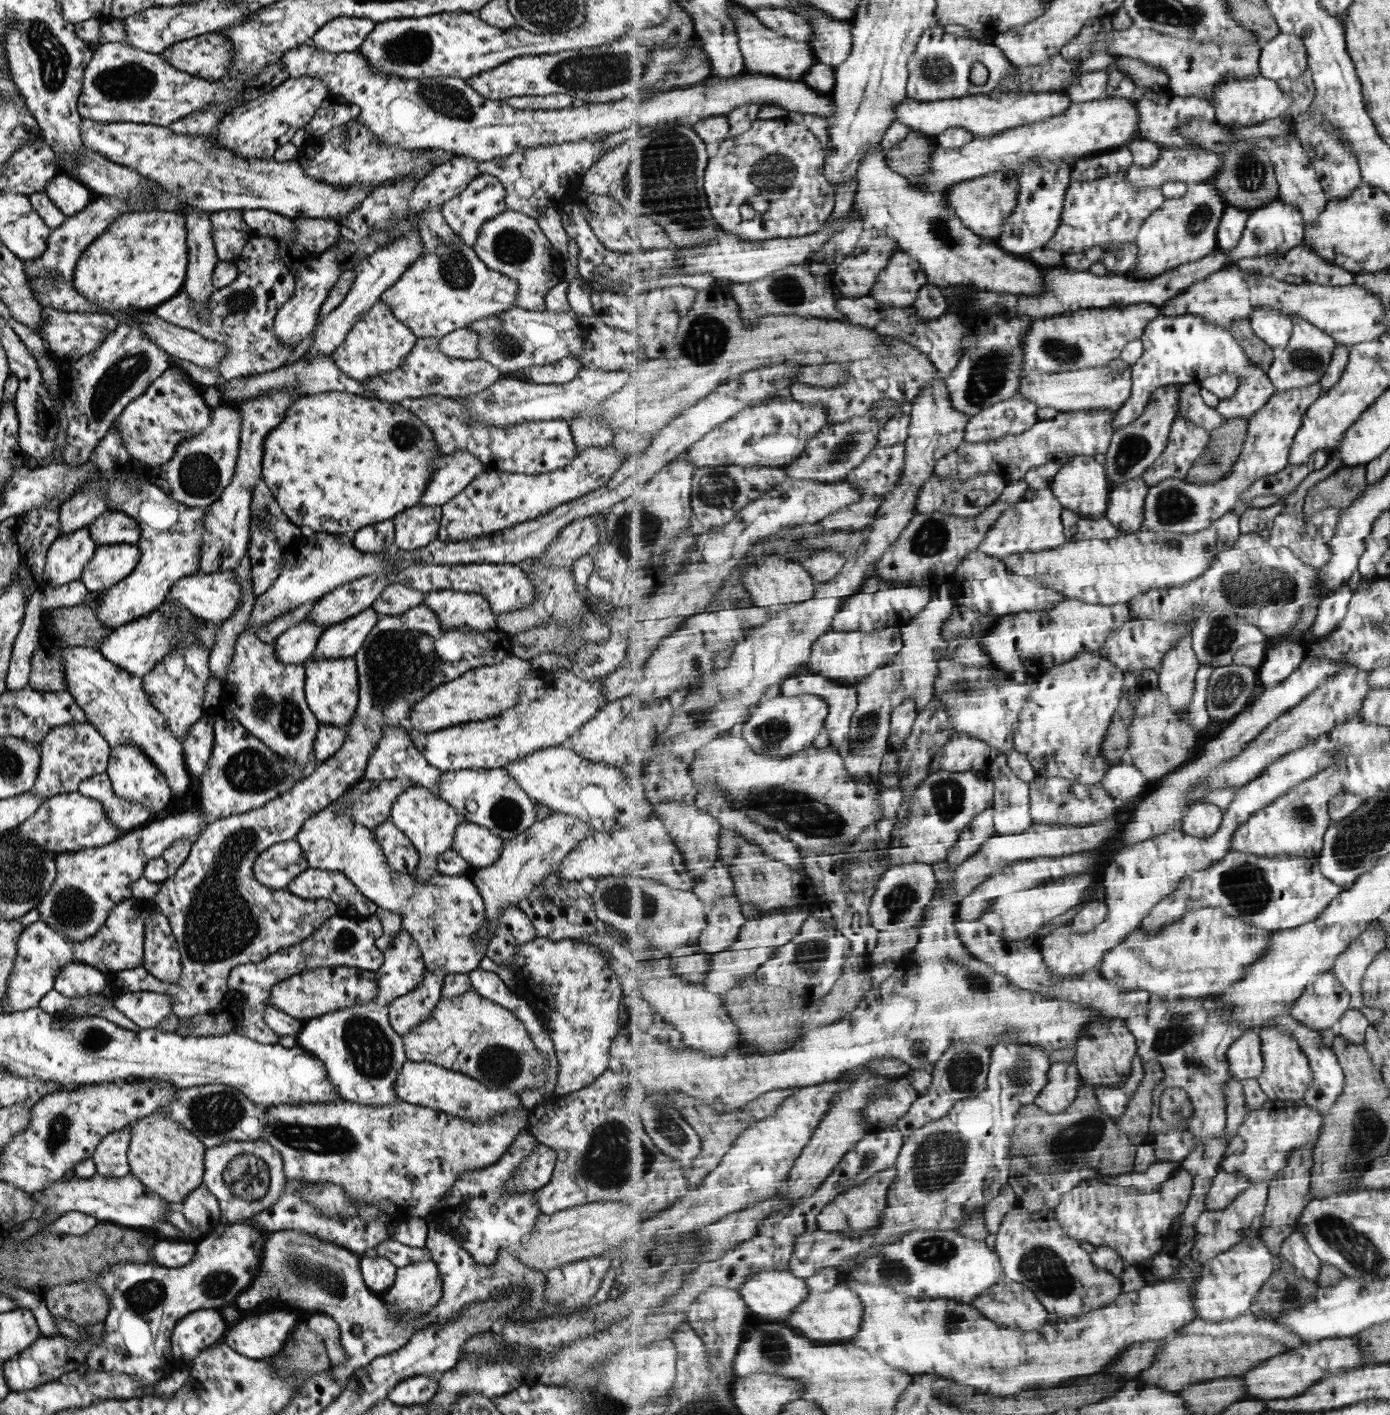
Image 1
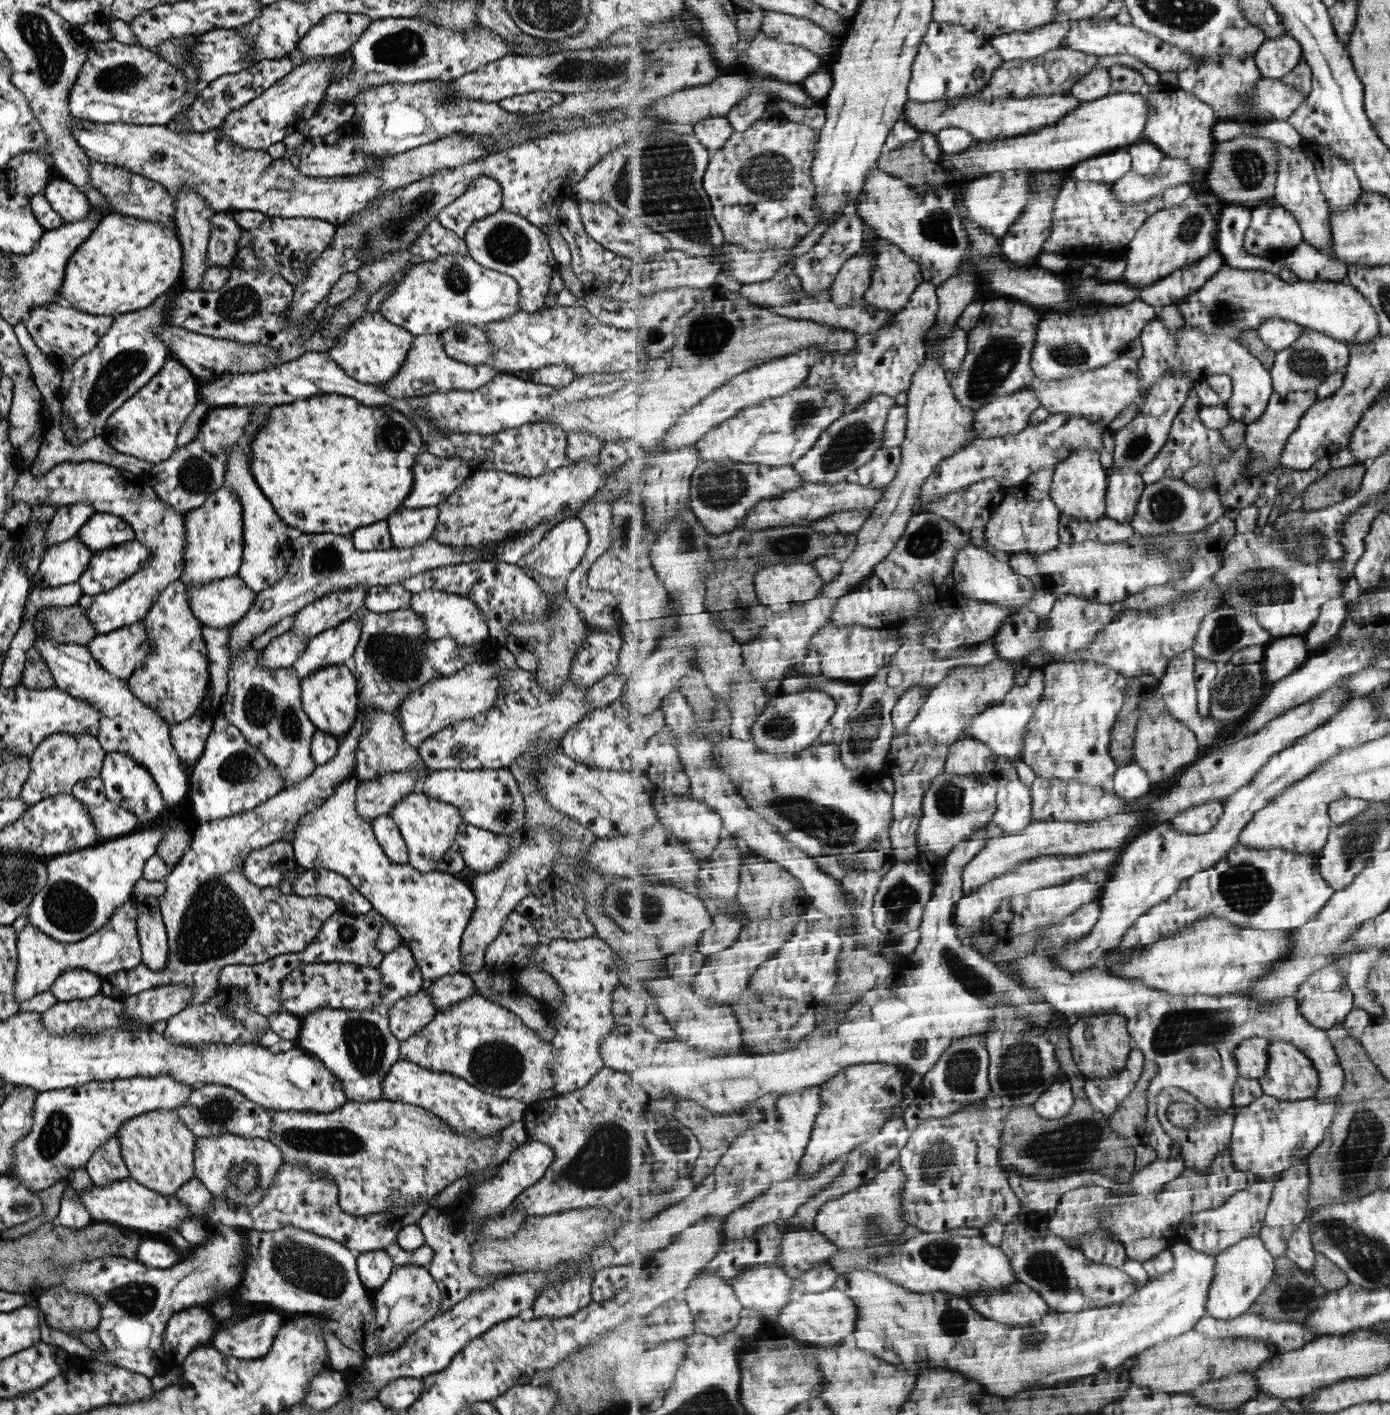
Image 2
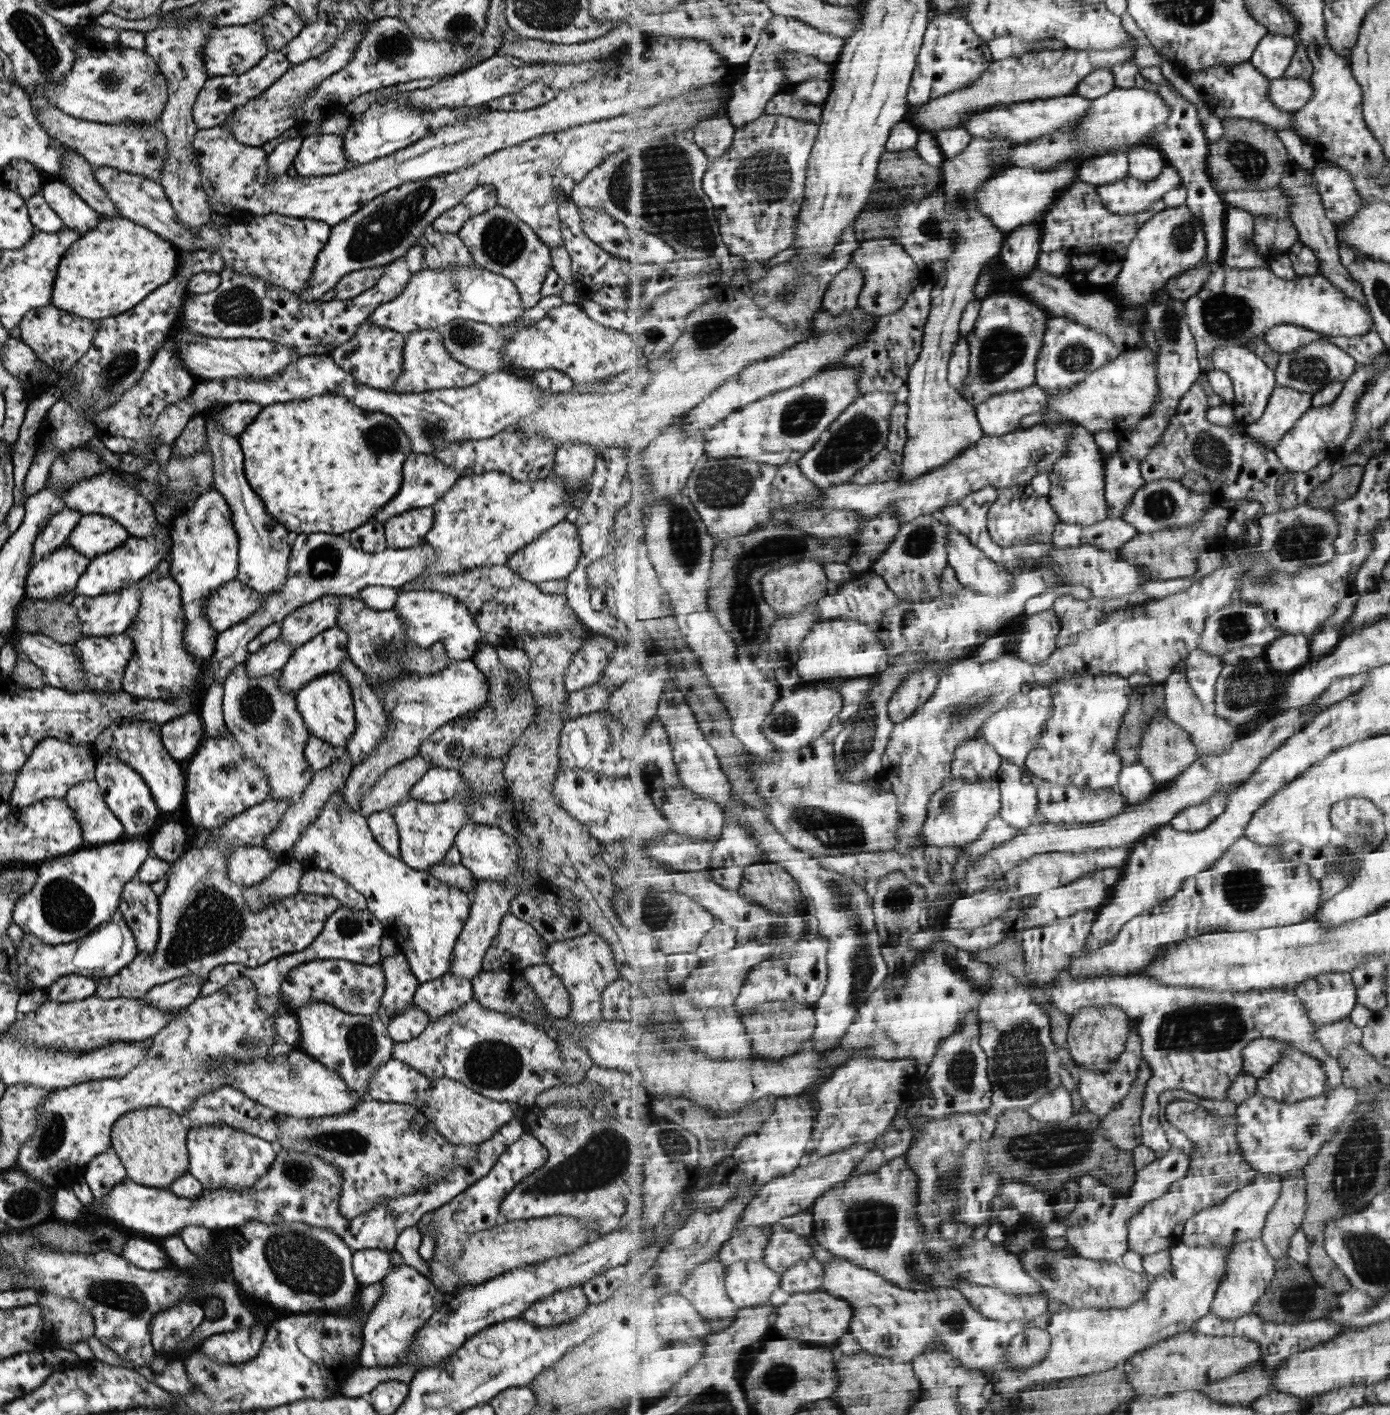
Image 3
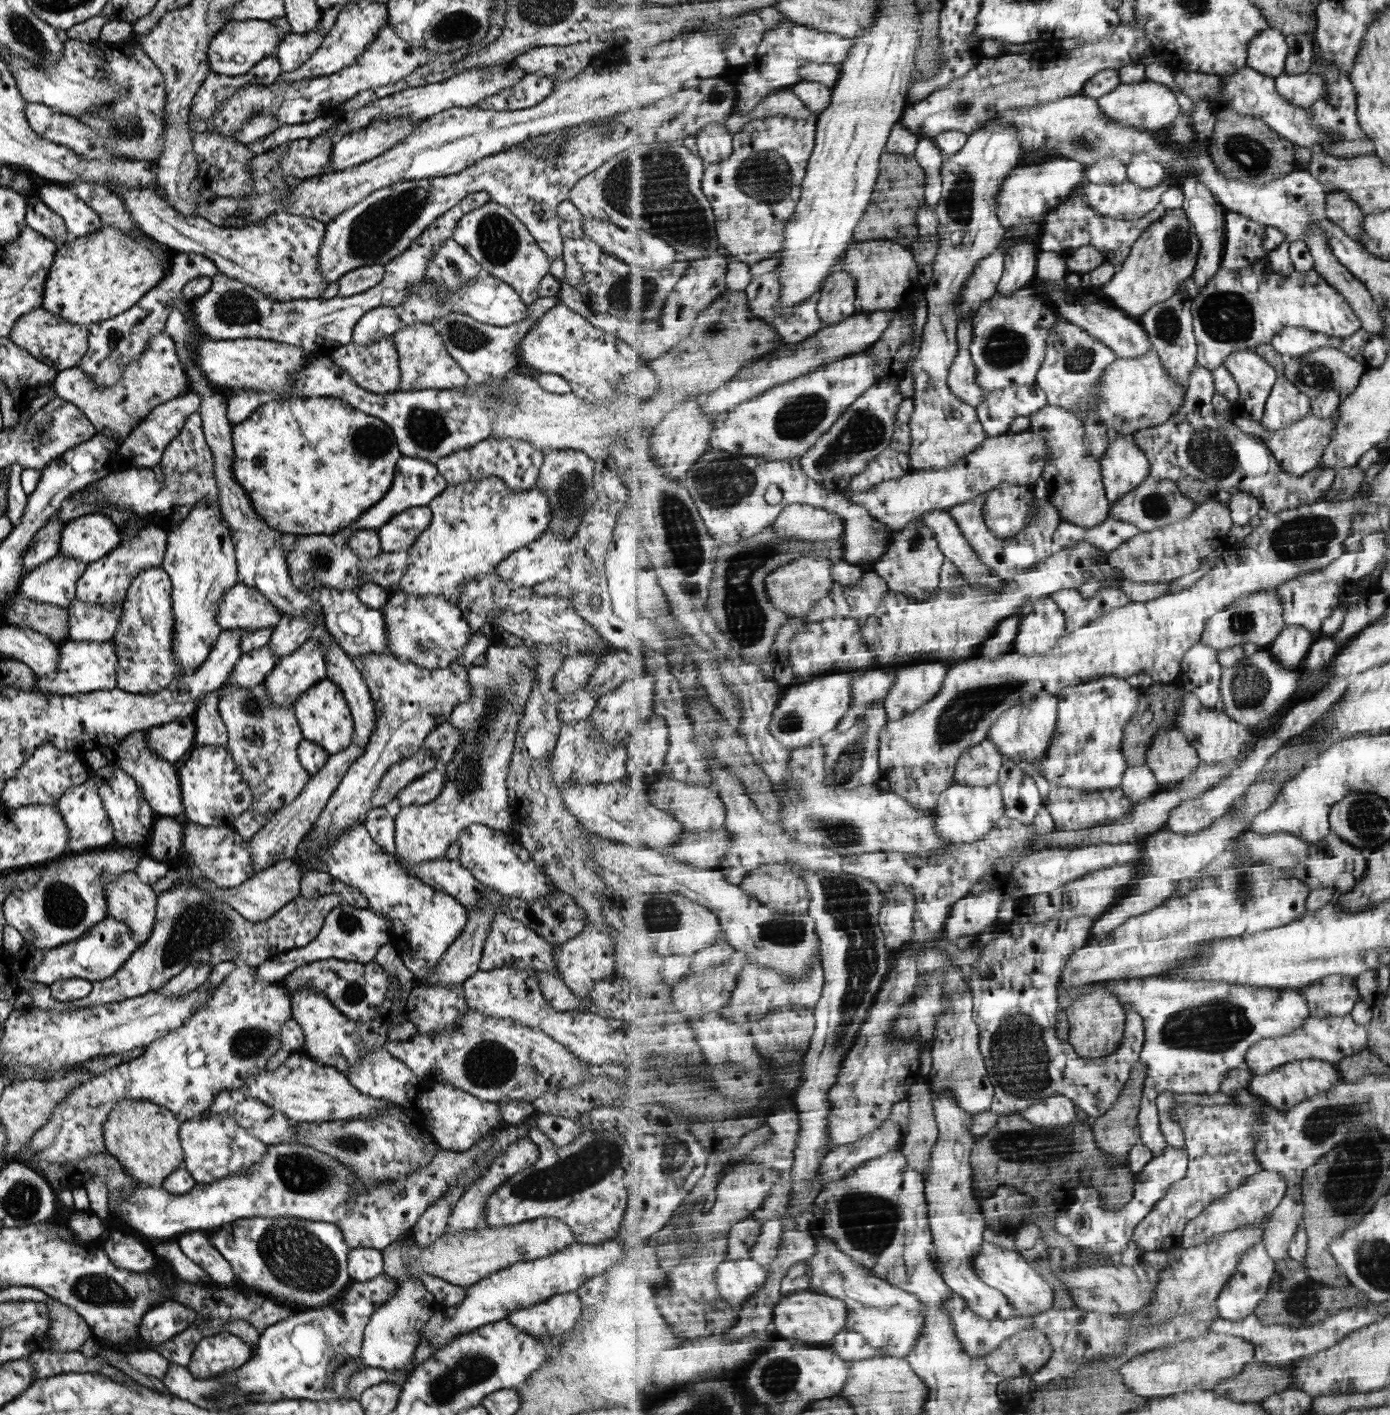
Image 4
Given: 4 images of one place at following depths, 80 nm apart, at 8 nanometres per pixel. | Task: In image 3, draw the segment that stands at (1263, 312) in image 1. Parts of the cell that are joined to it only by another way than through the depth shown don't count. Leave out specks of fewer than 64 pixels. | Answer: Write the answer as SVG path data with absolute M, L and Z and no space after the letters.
M1283 324L1271 327L1265 336L1265 340L1280 353L1295 352L1302 346L1311 344L1316 340L1328 340L1326 334L1307 330L1303 326L1293 324Z

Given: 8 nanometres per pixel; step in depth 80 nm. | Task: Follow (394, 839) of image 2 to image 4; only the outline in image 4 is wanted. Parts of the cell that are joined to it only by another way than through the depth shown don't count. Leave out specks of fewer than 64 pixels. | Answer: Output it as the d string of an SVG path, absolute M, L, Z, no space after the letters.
M385 807L371 808L367 811L367 816L362 825L367 829L373 842L385 854L396 852L394 848L394 818L391 817Z

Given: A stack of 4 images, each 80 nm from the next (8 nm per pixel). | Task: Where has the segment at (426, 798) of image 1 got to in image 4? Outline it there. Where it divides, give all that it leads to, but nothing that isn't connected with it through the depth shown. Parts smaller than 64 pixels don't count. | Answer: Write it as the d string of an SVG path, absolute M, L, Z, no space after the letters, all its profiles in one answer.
M523 640L522 645L514 647L492 641L485 649L485 664L466 667L466 681L471 689L471 698L455 704L446 720L462 736L460 745L454 750L449 762L449 780L443 783L439 794L433 800L425 804L404 806L394 816L394 848L403 862L423 864L442 859L446 855L447 847L456 842L459 833L473 823L514 834L506 795L506 774L514 749L514 734L518 720L534 681L538 665L535 664L537 650L537 644L531 644L526 640Z

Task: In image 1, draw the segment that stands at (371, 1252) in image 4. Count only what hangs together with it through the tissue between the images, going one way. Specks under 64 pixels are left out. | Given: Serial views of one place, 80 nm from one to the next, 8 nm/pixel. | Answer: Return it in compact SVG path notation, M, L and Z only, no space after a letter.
M360 1254L358 1267L364 1285L377 1294L391 1286L396 1271L396 1266L377 1254L373 1256Z

